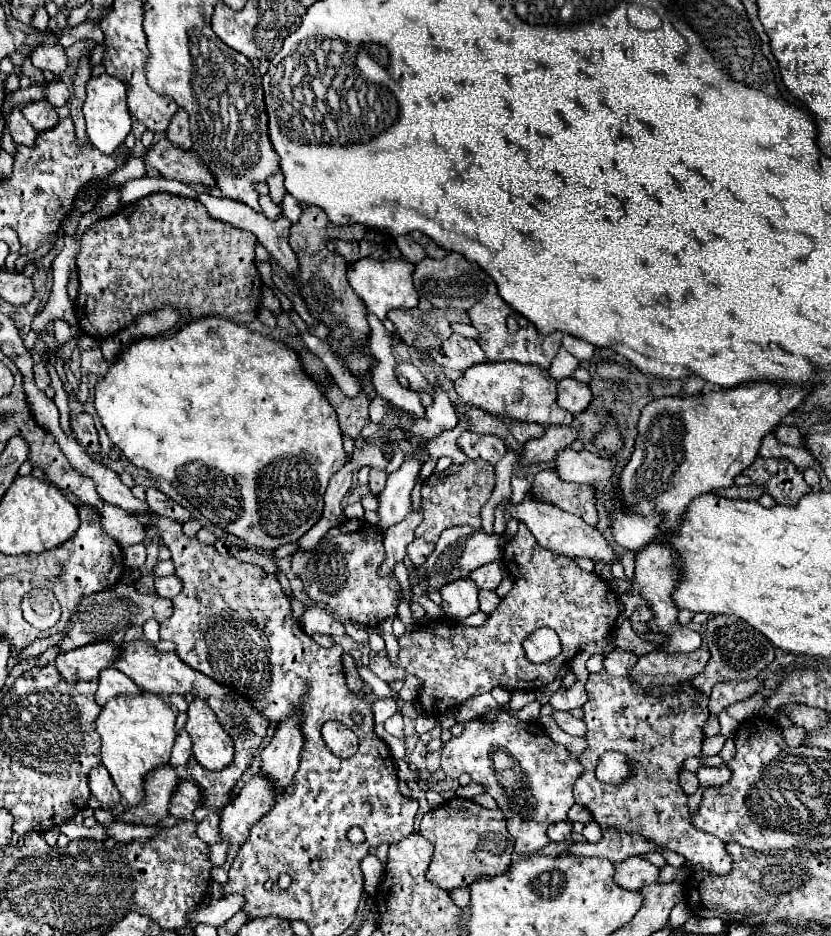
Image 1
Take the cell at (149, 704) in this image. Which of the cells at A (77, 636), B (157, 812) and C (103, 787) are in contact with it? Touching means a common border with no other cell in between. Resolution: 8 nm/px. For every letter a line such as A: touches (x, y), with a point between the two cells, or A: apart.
A: apart
B: touches (143, 784)
C: touches (112, 781)

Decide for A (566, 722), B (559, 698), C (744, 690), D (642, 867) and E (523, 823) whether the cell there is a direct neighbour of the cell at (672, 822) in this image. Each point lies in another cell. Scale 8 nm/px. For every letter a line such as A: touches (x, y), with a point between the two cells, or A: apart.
A: touches (586, 726)
B: touches (586, 695)
C: touches (707, 705)
D: apart
E: touches (577, 779)

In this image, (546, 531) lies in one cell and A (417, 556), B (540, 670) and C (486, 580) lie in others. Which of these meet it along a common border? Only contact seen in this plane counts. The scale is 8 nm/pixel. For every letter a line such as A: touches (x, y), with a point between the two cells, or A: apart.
A: apart
B: touches (542, 546)
C: apart

